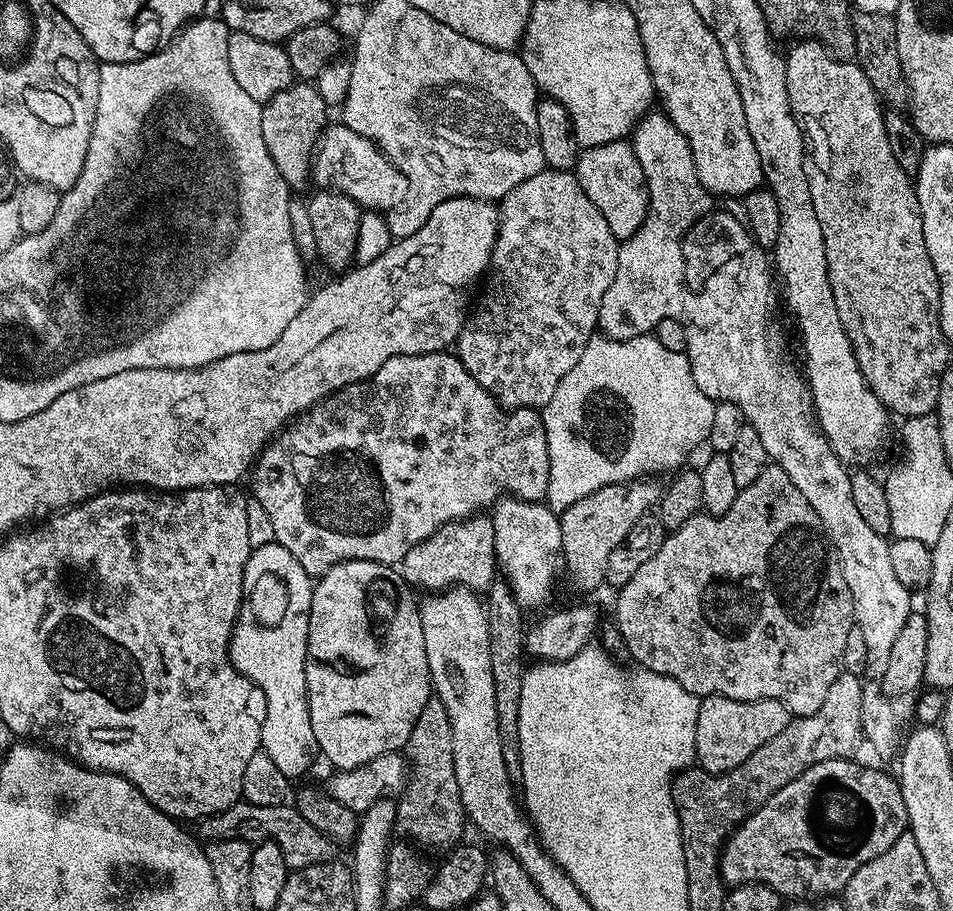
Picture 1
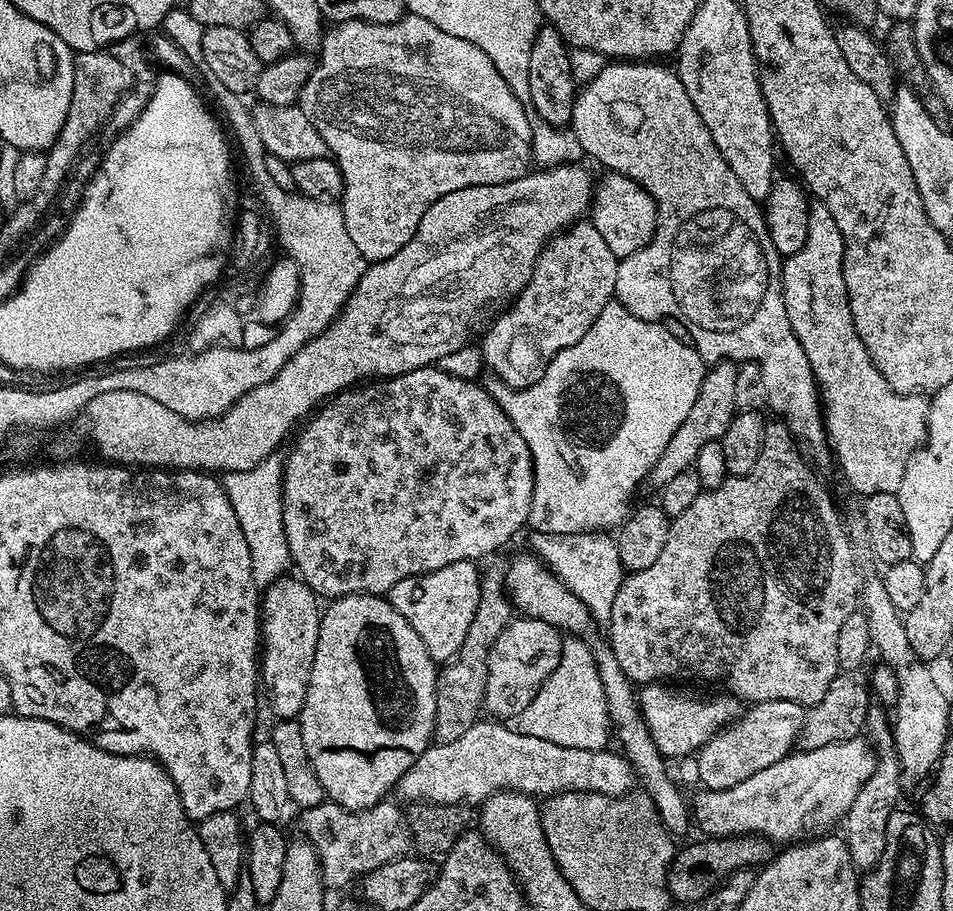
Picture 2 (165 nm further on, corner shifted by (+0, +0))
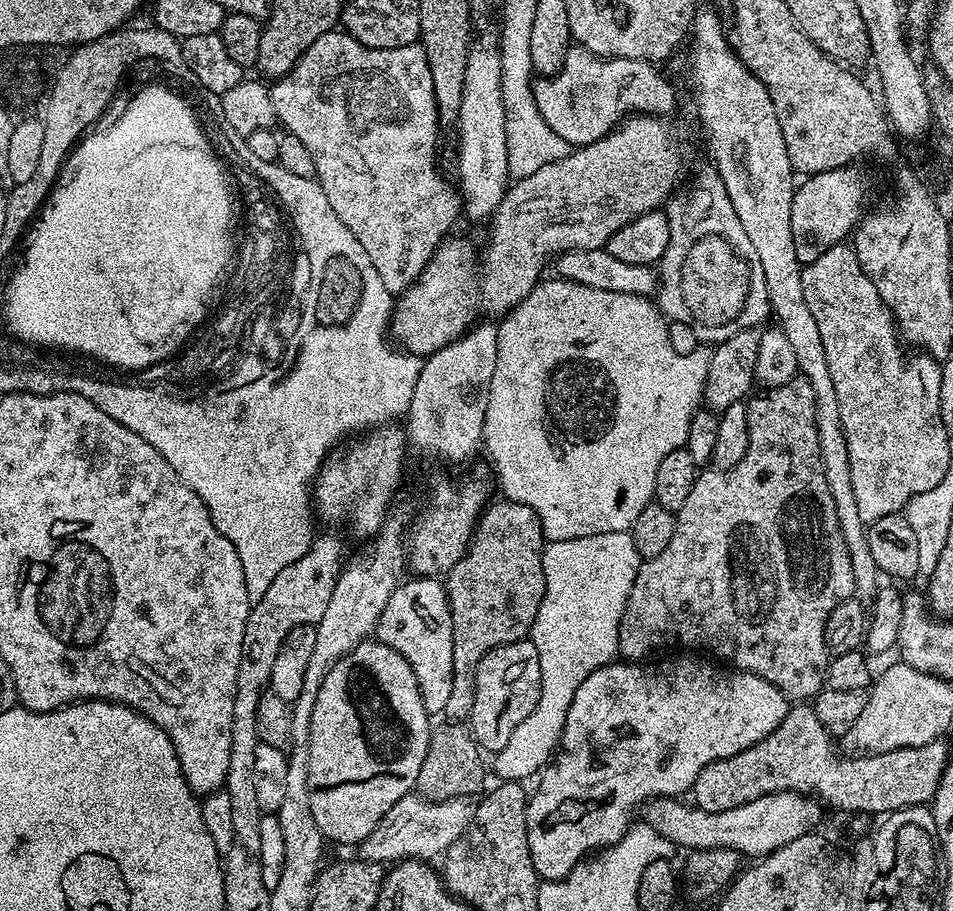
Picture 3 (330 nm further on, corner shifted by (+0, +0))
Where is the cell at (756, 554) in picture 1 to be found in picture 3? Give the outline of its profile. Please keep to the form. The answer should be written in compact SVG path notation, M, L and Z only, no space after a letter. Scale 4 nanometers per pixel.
M797 374L790 382L765 388L759 394L761 396L753 395L747 401L746 422L750 426L750 446L746 446L746 455L743 456L742 462L725 472L701 471L690 489L686 503L682 505L682 510L675 513L676 525L674 538L670 538L670 546L666 546L662 554L641 563L634 578L633 589L630 590L629 600L626 602L625 612L622 614L622 622L618 626L619 655L628 662L644 662L651 657L648 656L651 652L656 652L659 648L697 648L700 651L697 653L707 654L733 669L749 672L770 682L781 694L787 696L789 701L808 702L825 687L824 675L830 659L826 646L826 618L830 618L830 610L834 610L834 606L857 595L854 566L850 566L850 554L842 538L838 514L834 510L834 497L830 494L830 486L826 486L826 474L822 470L814 386L810 386L810 382L806 382L803 376Z

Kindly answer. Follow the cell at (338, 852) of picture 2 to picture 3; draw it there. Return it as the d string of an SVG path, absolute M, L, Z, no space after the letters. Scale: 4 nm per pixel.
M419 794L403 796L378 822L375 830L358 845L358 856L375 864L391 865L401 860L432 862L443 857L448 847L464 833L474 808L467 799L425 800Z

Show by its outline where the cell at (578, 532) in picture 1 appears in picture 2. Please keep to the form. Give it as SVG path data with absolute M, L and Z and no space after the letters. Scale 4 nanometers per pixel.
M721 362L713 364L707 369L702 378L702 386L698 386L698 398L694 398L694 406L690 406L690 414L682 421L682 426L674 430L674 438L662 450L658 462L654 462L650 473L650 484L656 490L664 487L670 478L682 474L682 470L693 467L706 442L720 440L722 434L726 434L726 426L730 426L732 417L738 409L734 402L734 378L736 377L737 365L732 362Z

